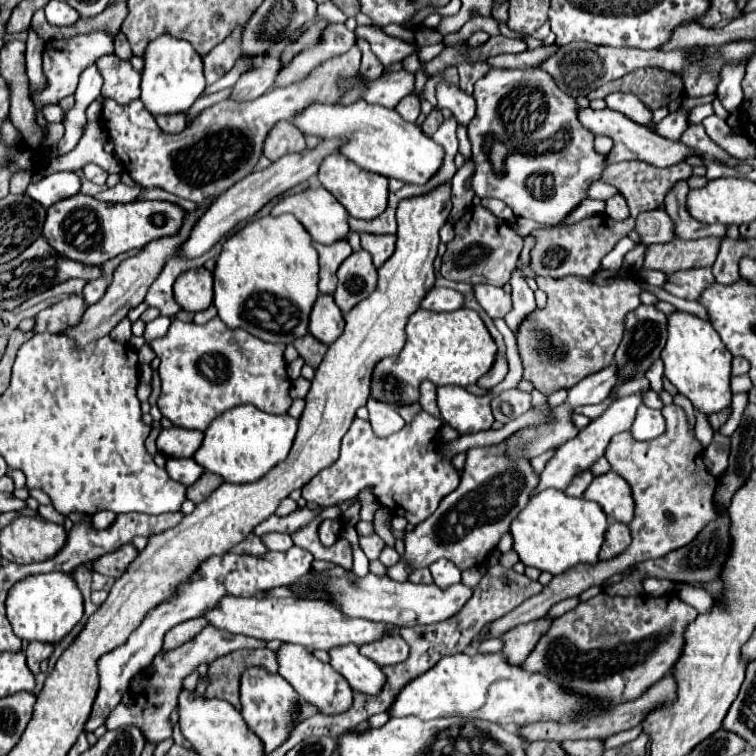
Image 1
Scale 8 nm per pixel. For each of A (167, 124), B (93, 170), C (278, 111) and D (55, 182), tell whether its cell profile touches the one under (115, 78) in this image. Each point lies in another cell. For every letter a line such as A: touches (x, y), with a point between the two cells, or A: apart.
A: apart
B: apart
C: touches (121, 104)
D: apart

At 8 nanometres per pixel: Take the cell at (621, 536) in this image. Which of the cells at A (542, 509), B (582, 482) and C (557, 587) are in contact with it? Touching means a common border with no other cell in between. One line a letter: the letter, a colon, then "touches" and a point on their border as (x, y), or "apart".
A: touches (603, 540)
B: apart
C: touches (624, 549)

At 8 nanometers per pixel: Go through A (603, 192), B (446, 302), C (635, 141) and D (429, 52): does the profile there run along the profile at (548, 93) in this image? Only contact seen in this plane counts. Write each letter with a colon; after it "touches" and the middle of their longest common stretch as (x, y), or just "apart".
A: touches (590, 185)
B: apart
C: touches (582, 124)
D: apart

